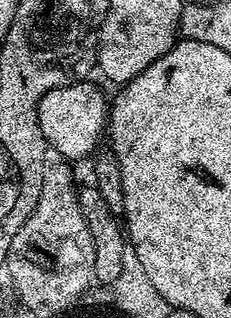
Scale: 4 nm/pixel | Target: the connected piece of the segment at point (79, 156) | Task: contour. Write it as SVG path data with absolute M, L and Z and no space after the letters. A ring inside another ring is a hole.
M77 83L63 85L54 91L46 91L38 103L38 127L45 142L61 153L61 158L77 163L85 157L91 158L97 152L96 144L102 141L108 123L109 98L96 85ZM69 157L69 158L68 158Z

